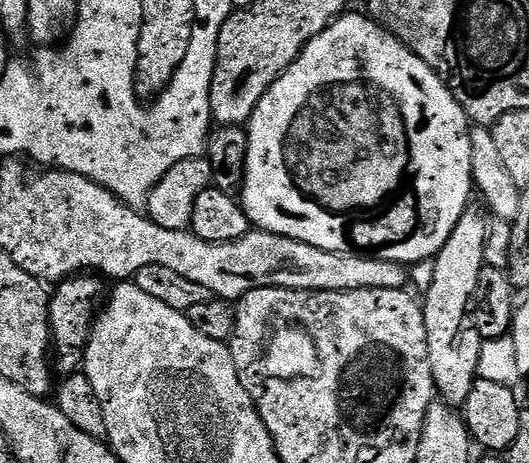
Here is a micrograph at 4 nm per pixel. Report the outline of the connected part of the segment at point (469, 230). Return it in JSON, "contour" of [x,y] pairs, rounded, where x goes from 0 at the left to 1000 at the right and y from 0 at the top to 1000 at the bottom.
{"contour":[[[887,441],[873,475],[858,484],[851,518],[826,544],[817,575],[817,611],[809,637],[798,644],[805,691],[805,734],[813,769],[813,803],[820,812],[824,851],[856,881],[875,879],[888,838],[902,819],[911,732],[905,721],[877,721],[877,685],[887,685],[907,590],[917,575],[915,538],[924,505],[926,462],[913,443]]]}

